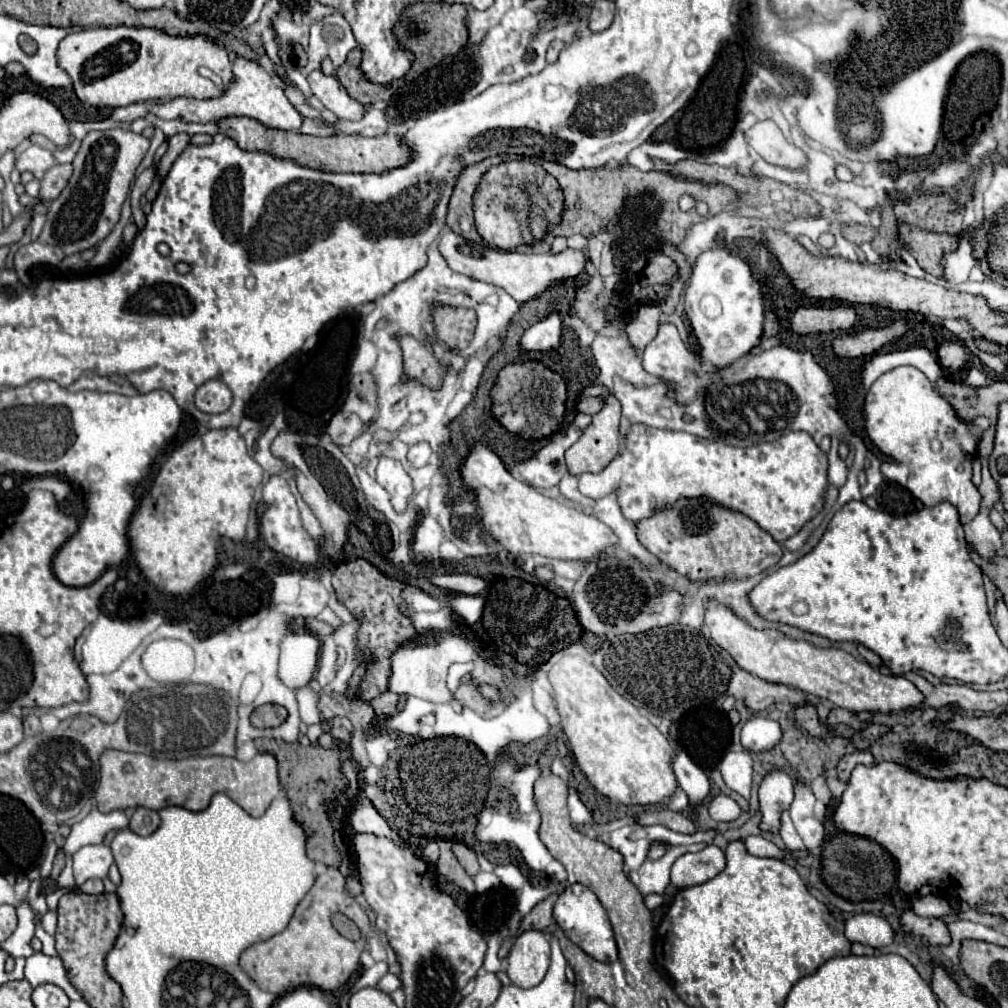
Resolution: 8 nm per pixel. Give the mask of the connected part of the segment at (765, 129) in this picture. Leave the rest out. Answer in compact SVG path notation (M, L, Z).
M772 120L756 122L750 130L744 132L744 138L752 146L752 150L756 150L770 164L800 168L806 162L806 154L792 146L778 124Z

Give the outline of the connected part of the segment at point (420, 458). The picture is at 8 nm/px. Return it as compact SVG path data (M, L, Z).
M420 442L420 444L414 444L408 452L408 462L412 466L424 466L430 462L430 456L432 456L432 450L426 442Z

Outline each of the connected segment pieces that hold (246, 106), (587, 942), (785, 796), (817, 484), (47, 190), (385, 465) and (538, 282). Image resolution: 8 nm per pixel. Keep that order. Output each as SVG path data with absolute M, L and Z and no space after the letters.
M238 56L234 60L232 70L236 76L236 82L220 98L212 98L212 100L172 98L172 100L164 100L164 102L158 102L158 100L136 102L136 104L114 108L110 114L110 120L134 122L138 118L144 118L148 112L162 118L162 120L182 120L182 122L202 122L202 124L218 122L220 118L226 118L226 116L250 116L250 118L254 118L270 128L280 128L280 130L298 130L300 128L302 116L290 106L282 88L274 86L274 78L256 60L246 60L246 58Z
M572 884L558 896L558 900L554 904L554 920L564 930L564 934L572 942L576 942L594 960L604 962L604 964L618 960L616 940L614 940L614 932L612 932L608 914L604 910L604 906L600 904L600 900L596 898L596 894L590 888L586 888L584 884Z
M778 770L764 778L764 782L760 784L760 812L762 812L760 828L764 832L772 834L780 832L782 812L786 804L792 802L792 798L794 798L792 776L788 772Z
M634 424L624 440L624 450L602 470L580 476L580 492L588 498L604 498L612 492L618 496L620 510L626 520L640 522L658 510L672 508L680 498L708 498L710 502L742 512L766 530L778 544L794 536L806 522L810 522L822 508L828 490L828 456L806 432L788 432L774 442L762 442L748 448L736 448L720 440L706 440L686 432L666 432L644 424Z
M58 164L46 172L42 178L42 188L40 188L40 198L42 200L54 200L62 192L62 188L68 184L72 174L72 164Z
M380 460L376 468L376 480L390 492L394 510L404 510L412 494L412 482L402 464L396 460Z
M446 230L438 242L438 250L448 262L448 266L458 272L466 274L470 278L496 284L504 288L516 302L526 302L546 290L552 284L558 284L560 278L568 276L574 278L580 272L584 272L584 254L580 250L566 248L560 254L534 254L534 252L504 252L504 250L494 250L494 248L470 248L470 242L452 230Z

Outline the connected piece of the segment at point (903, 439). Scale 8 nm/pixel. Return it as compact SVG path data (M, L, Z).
M898 366L886 374L882 374L866 393L864 401L865 429L868 438L878 446L878 450L886 456L892 456L898 464L884 464L882 474L888 480L894 480L906 486L924 506L938 506L942 502L950 502L960 512L960 522L972 522L980 512L980 490L972 482L972 460L978 452L978 444L982 432L990 426L984 416L976 416L974 420L962 420L952 404L938 394L934 382L930 382L918 368L914 366Z

